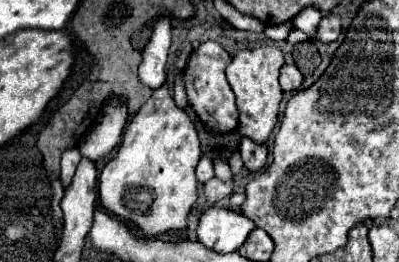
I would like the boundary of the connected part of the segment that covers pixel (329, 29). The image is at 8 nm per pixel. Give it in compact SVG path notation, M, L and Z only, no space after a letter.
M324 16L322 22L320 22L320 28L318 28L318 42L334 42L338 38L342 30L342 24L340 24L340 16Z

